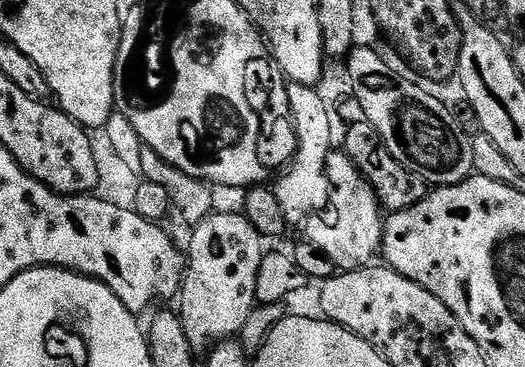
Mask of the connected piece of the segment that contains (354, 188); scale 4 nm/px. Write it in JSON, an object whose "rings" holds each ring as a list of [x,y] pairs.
{"rings":[[[332,150],[327,159],[327,176],[331,186],[329,199],[316,215],[310,215],[307,219],[305,239],[328,255],[329,261],[333,261],[340,272],[358,271],[361,267],[374,264],[380,254],[385,215],[380,208],[379,198],[355,168],[346,151]]]}

